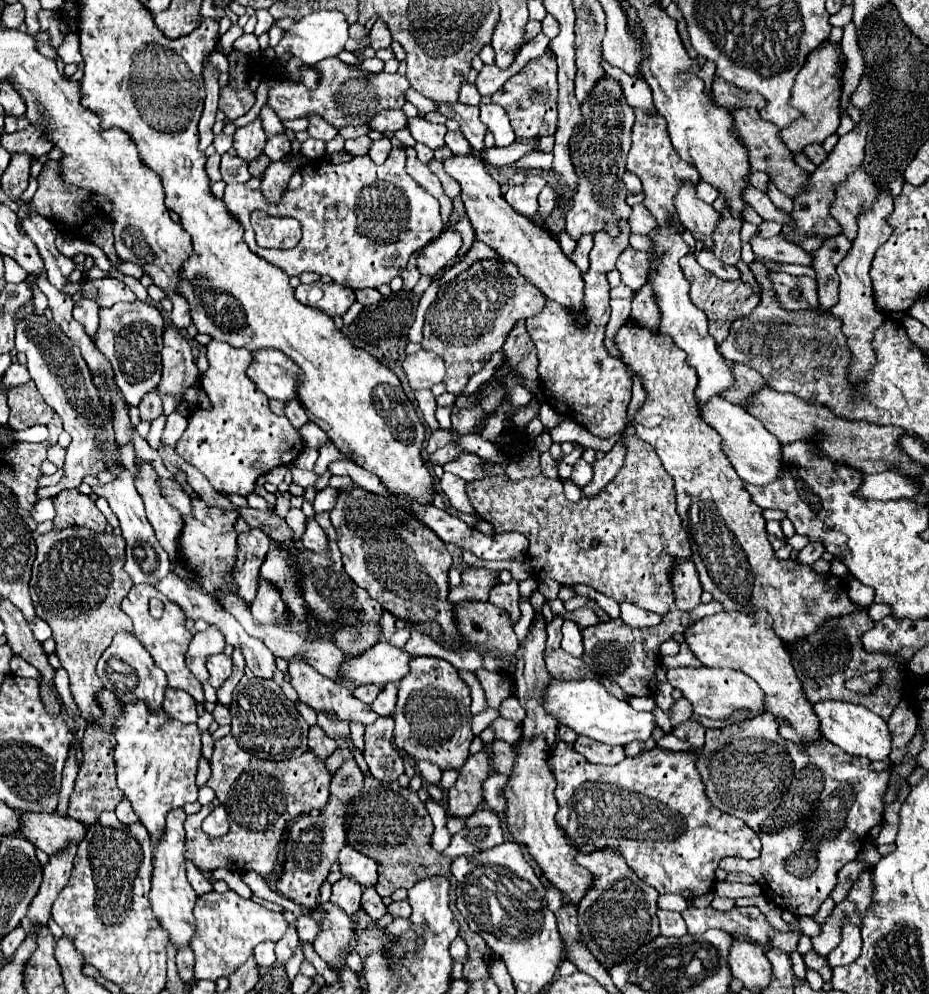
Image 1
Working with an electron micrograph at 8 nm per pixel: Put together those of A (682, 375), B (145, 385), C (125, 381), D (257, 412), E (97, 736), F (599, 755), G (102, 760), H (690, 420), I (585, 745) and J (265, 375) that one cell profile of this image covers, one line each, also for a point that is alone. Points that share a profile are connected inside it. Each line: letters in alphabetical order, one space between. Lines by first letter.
A H
B C
D
E G
F I
J

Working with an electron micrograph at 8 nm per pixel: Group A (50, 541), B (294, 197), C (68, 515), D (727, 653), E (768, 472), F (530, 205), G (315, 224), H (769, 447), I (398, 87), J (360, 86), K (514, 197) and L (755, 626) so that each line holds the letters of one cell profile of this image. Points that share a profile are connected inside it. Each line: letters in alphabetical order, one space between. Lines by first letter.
A
B G
C
D L
E H
F K
I J

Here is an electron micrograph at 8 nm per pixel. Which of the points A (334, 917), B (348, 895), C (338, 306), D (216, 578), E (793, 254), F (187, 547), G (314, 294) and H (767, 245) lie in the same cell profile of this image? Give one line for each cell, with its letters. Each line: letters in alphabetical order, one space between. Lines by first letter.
A
B
C G
D F
E H

